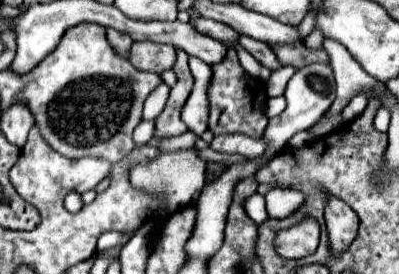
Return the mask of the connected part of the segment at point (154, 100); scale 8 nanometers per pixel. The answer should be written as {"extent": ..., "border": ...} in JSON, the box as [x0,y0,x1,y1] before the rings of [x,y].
{"extent":[144,83,168,119],"border":[[[160,83],[146,99],[144,103],[144,119],[156,119],[160,115],[160,111],[164,109],[166,105],[166,99],[168,99],[168,85],[166,83]]]}

